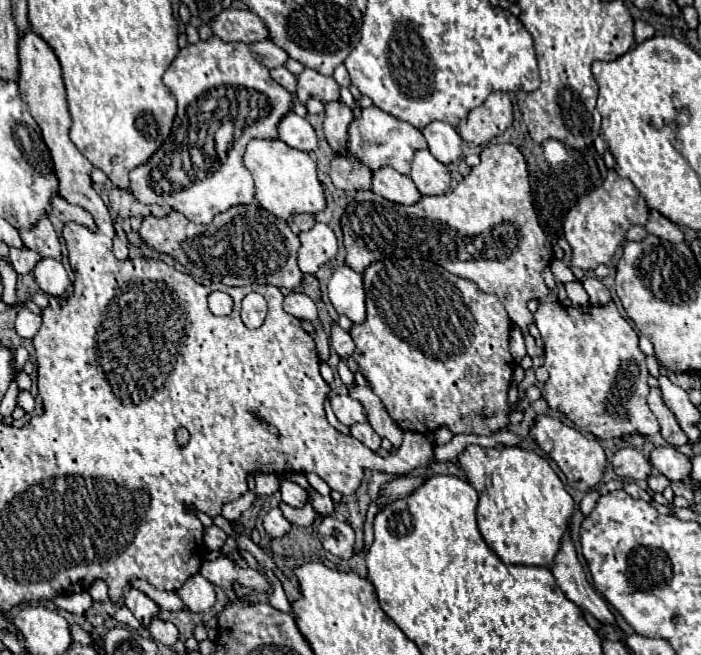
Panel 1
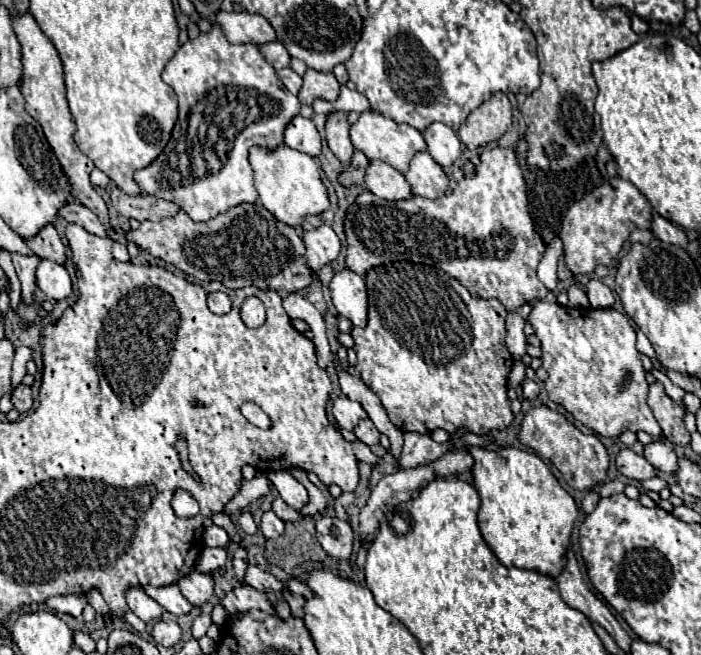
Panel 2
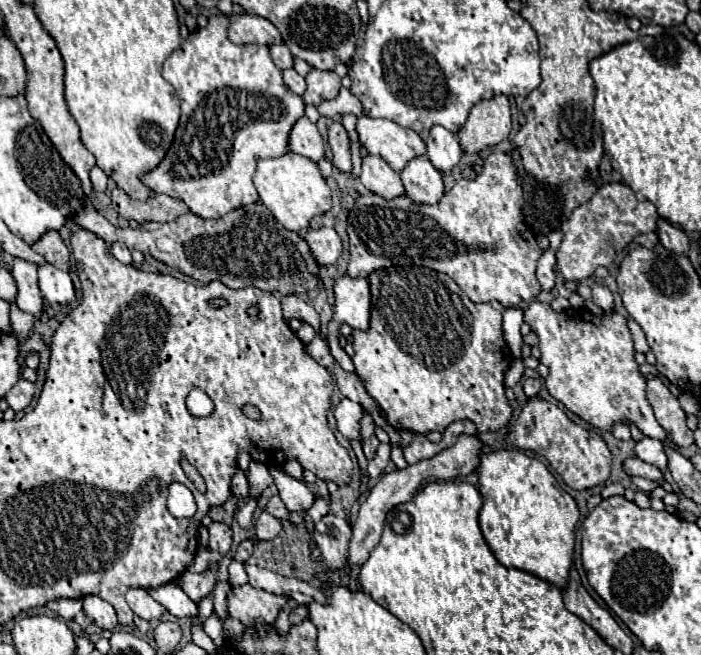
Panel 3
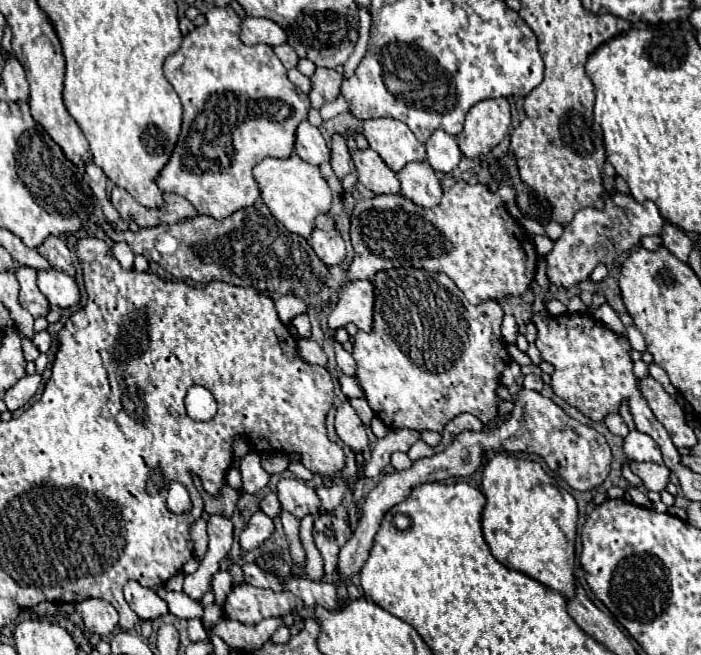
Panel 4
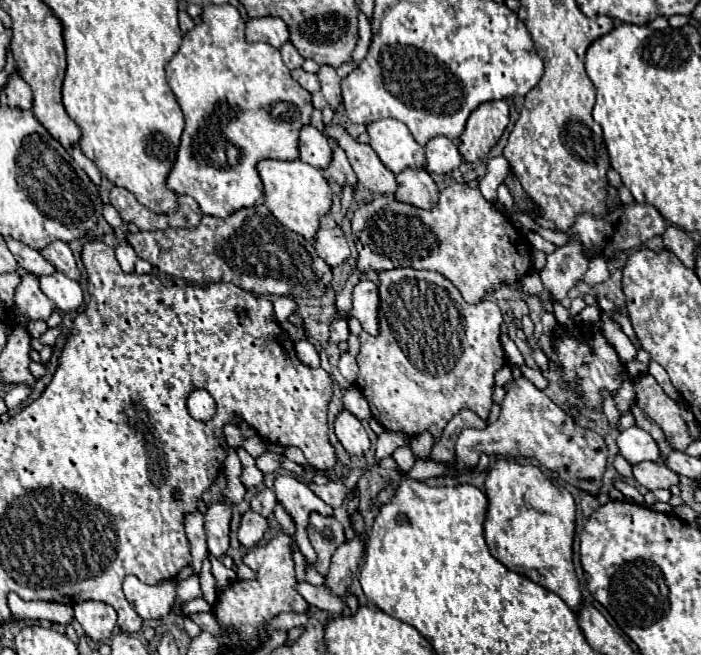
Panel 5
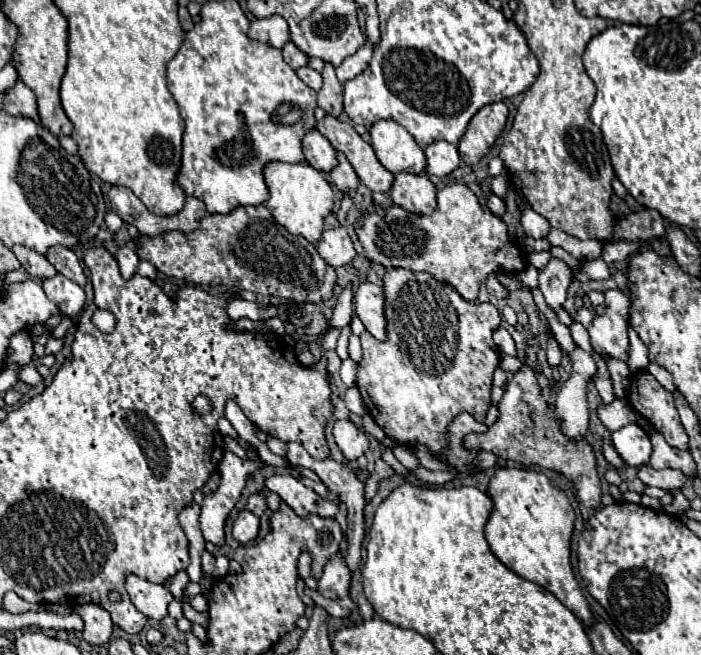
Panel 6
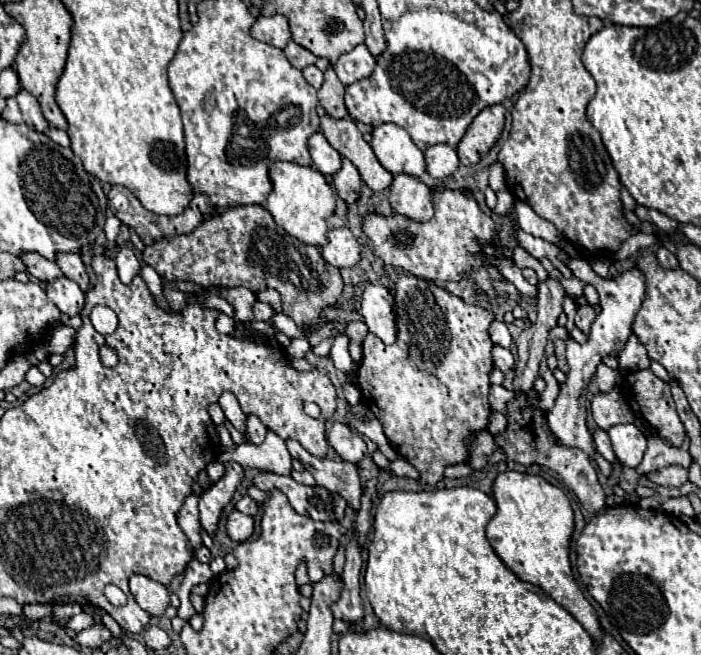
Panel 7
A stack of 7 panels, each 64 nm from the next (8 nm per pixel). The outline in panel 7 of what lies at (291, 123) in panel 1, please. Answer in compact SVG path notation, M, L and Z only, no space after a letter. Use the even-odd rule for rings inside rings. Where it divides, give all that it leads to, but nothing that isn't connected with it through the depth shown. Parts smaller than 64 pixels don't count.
M312 134L308 138L308 150L310 150L310 156L312 156L312 166L316 170L320 170L322 174L334 174L336 170L340 170L342 166L342 160L340 160L340 154L330 146L330 142L320 134Z

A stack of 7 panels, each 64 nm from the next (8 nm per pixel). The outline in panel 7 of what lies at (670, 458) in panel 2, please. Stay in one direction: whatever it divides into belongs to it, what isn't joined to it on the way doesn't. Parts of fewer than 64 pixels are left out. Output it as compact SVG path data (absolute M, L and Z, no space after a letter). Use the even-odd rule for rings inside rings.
M618 424L608 430L608 436L620 464L636 468L642 462L646 452L646 436L634 424Z

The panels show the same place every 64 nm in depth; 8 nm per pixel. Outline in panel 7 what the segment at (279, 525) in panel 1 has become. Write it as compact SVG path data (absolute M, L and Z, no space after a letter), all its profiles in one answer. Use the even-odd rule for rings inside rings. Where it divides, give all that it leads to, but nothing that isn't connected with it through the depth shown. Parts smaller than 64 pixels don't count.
M238 510L230 512L228 514L228 522L226 522L226 528L228 528L228 536L236 542L244 542L252 536L254 532L254 518L248 516L248 514L242 514Z

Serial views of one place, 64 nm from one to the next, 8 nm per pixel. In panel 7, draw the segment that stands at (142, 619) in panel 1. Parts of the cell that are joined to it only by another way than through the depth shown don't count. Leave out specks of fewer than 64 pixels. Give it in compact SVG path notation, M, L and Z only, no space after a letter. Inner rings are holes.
M140 574L130 576L130 592L138 606L146 610L150 616L164 616L170 604L170 590L164 584Z

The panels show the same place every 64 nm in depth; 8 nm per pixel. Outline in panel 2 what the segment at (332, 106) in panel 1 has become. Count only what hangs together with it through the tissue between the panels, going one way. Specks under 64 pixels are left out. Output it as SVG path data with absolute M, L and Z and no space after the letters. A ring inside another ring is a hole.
M332 112L328 122L326 122L326 140L330 150L338 156L338 160L346 166L352 158L354 146L350 142L350 124L348 124L348 114L346 112Z

